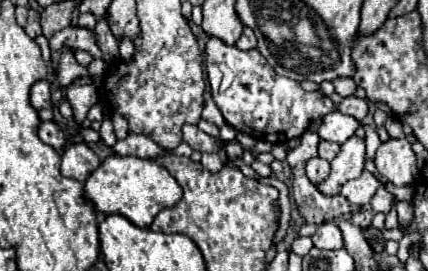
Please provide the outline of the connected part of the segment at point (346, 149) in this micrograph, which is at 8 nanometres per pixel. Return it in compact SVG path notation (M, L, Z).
M352 136L348 142L344 142L340 146L338 156L330 164L332 164L330 176L322 184L318 184L316 188L322 194L334 196L334 194L340 194L342 184L346 184L348 180L358 178L362 174L364 164L366 164L366 144L364 144L364 140L358 138L358 136Z

